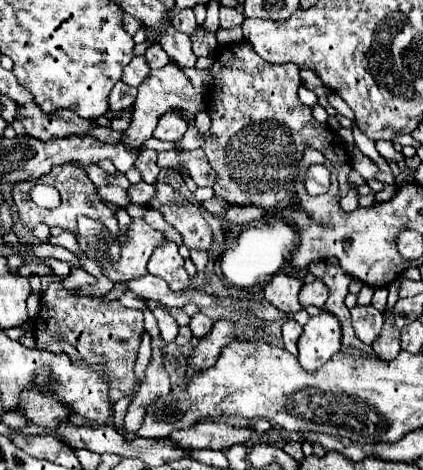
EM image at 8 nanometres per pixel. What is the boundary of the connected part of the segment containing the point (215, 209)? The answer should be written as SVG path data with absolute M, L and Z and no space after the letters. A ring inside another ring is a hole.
M215 196L203 202L201 205L212 214L223 214L228 207L227 203L223 199L215 198Z

